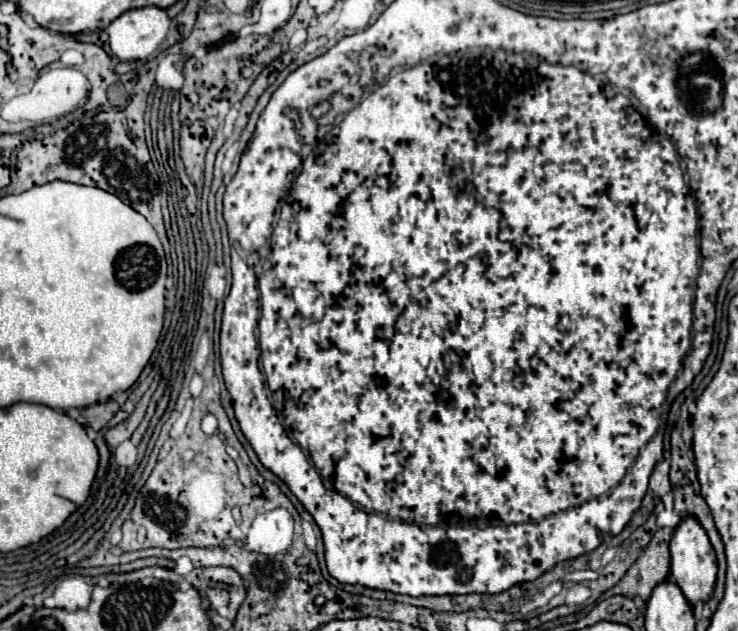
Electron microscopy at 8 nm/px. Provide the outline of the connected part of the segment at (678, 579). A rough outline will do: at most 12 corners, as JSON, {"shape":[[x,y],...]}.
{"shape":[[686,517],[670,541],[670,575],[690,605],[714,593],[706,531]]}

